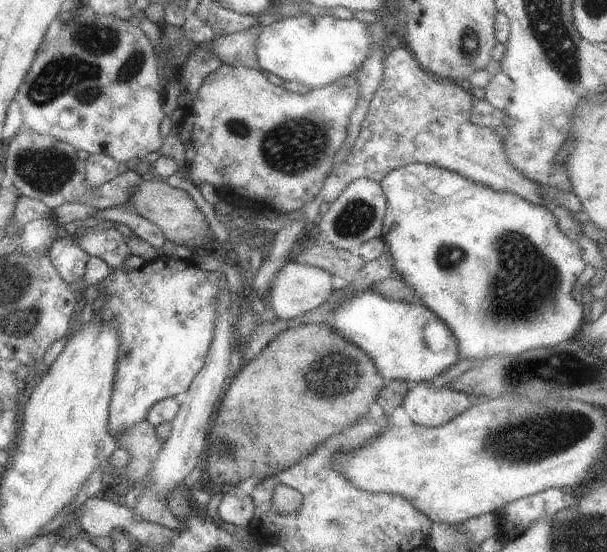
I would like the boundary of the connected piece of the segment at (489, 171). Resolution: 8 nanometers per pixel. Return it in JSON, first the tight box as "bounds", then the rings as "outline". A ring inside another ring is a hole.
{"bounds":[310,44,584,245],"outline":[[[393,44],[388,47],[382,59],[380,82],[366,108],[358,136],[346,152],[346,158],[327,174],[320,192],[310,204],[332,202],[355,178],[380,182],[395,168],[419,162],[456,172],[490,190],[509,192],[530,204],[546,208],[554,216],[562,236],[568,236],[578,245],[584,233],[580,223],[573,219],[572,211],[542,200],[536,182],[532,184],[530,178],[526,180],[522,172],[516,172],[516,168],[508,164],[506,154],[502,152],[502,138],[492,128],[470,122],[470,108],[474,102],[465,84],[439,79],[422,70],[406,46]]]}

